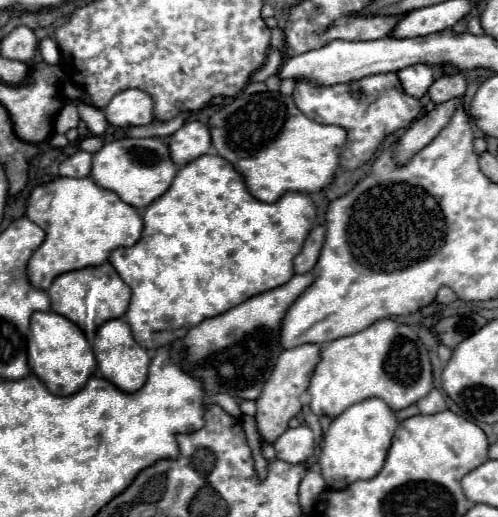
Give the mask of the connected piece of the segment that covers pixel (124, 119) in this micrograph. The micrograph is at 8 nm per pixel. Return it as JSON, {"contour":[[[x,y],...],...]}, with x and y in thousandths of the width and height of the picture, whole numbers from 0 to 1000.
{"contour":[[[249,174],[213,201],[209,221],[225,244],[289,244],[309,228],[305,190],[285,174]]]}

